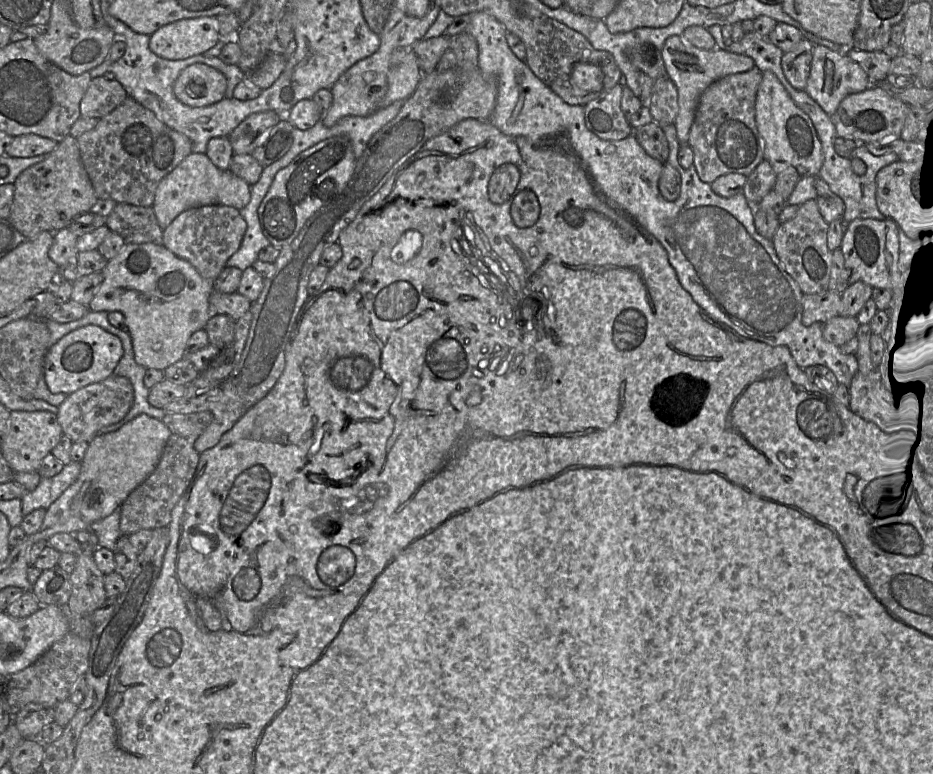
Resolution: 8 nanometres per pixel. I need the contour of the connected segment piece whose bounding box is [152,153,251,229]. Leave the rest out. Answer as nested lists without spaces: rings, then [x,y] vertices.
[[[191,153],[159,183],[152,205],[159,226],[165,229],[183,211],[207,205],[231,206],[240,210],[251,199],[251,186],[230,169],[216,167],[205,153]]]

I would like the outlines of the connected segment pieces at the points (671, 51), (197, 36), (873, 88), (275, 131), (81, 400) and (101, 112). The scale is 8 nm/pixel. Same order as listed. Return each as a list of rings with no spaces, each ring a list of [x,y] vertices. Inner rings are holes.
[[[682,35],[670,36],[666,39],[662,57],[667,75],[674,82],[678,91],[679,111],[674,124],[680,146],[688,144],[689,131],[695,118],[699,99],[707,87],[725,76],[746,72],[755,67],[754,60],[749,56],[720,48],[700,49],[686,42]]]
[[[215,17],[186,18],[166,24],[149,39],[149,47],[167,60],[204,54],[221,40]]]
[[[871,84],[862,92],[847,95],[831,115],[837,137],[853,140],[858,144],[899,138],[906,120],[907,107],[881,87]]]
[[[284,116],[270,130],[264,143],[254,149],[252,155],[262,167],[273,164],[287,153],[293,142],[293,130],[294,126]]]
[[[112,375],[100,382],[87,385],[68,394],[58,407],[58,422],[63,434],[74,442],[90,443],[100,430],[118,423],[129,412],[134,402],[134,389],[131,381],[123,376]]]
[[[113,73],[94,77],[81,99],[81,116],[102,118],[117,108],[127,97],[125,88],[115,79]]]

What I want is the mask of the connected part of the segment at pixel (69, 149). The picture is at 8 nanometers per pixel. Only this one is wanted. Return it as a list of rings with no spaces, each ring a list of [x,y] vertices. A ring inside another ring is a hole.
[[[70,135],[59,142],[44,161],[25,169],[13,185],[14,200],[9,220],[26,238],[33,238],[42,231],[55,233],[69,227],[76,216],[91,212],[98,200],[83,166],[78,142]]]

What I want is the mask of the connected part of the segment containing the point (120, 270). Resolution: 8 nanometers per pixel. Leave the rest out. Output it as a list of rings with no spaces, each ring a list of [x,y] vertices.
[[[125,244],[114,258],[108,260],[102,273],[103,281],[88,308],[94,312],[119,311],[124,315],[135,361],[146,369],[164,370],[182,359],[191,335],[197,330],[204,329],[213,314],[209,297],[213,291],[214,281],[203,278],[191,263],[176,256],[164,245]]]

